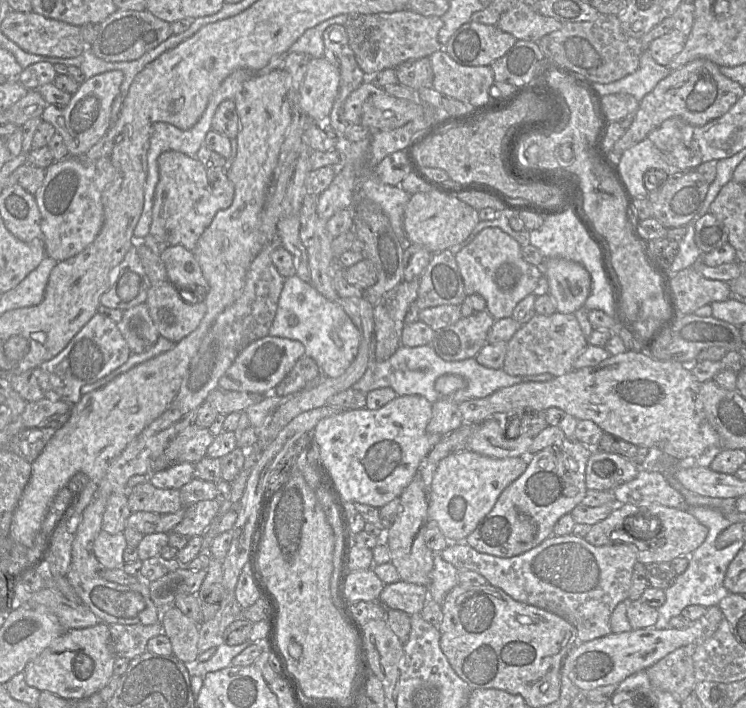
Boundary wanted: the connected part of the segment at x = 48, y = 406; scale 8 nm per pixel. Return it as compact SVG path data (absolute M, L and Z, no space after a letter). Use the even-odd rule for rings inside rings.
M46 398L37 402L28 402L22 414L22 422L25 428L53 427L55 430L61 428L70 418L72 406L63 401L51 401ZM69 412L69 417L63 421L56 421L59 415Z

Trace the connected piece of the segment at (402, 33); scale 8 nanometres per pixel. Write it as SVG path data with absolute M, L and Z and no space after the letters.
M407 8L394 12L356 15L349 17L345 24L349 46L367 77L387 68L395 69L408 60L429 57L443 49L438 41L438 32L442 26L441 17L423 16Z

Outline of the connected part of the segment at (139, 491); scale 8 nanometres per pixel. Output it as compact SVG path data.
M150 482L132 488L128 496L131 512L175 513L184 507L179 489L160 489Z

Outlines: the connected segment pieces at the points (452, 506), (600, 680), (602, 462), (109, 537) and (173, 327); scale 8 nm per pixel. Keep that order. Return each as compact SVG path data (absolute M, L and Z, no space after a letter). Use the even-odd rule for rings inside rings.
M464 449L443 458L428 489L428 520L434 521L450 543L464 542L479 522L491 511L503 490L527 468L528 457L492 458Z
M702 620L692 621L683 629L649 627L610 633L588 642L578 642L564 658L564 668L573 684L581 692L587 692L601 686L618 685L630 675L647 670L677 648L697 644L703 638L705 628Z
M592 449L585 470L586 488L611 491L616 486L633 480L639 468L618 454Z
M101 530L93 546L94 554L104 569L122 569L124 550L128 546L123 532L109 534Z
M168 280L152 282L146 304L159 334L174 343L193 332L207 311L204 301L189 304Z

